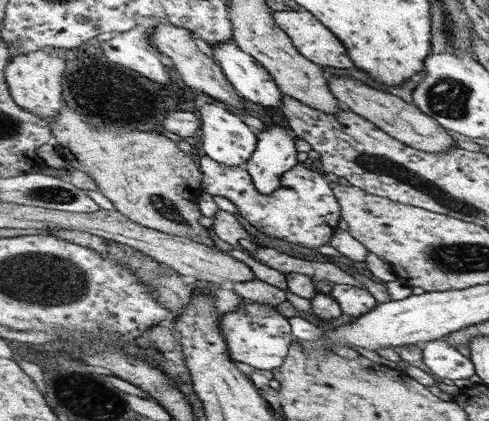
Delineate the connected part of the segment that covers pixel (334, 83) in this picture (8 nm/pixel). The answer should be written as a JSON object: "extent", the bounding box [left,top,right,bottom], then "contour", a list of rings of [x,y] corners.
{"extent":[329,74,458,155],"contour":[[[329,74],[329,88],[346,108],[359,116],[378,125],[389,136],[403,141],[405,145],[437,155],[446,154],[457,149],[458,144],[452,138],[451,132],[445,129],[428,113],[421,111],[415,104],[408,104],[391,93],[363,84],[363,82],[349,76]]]}

